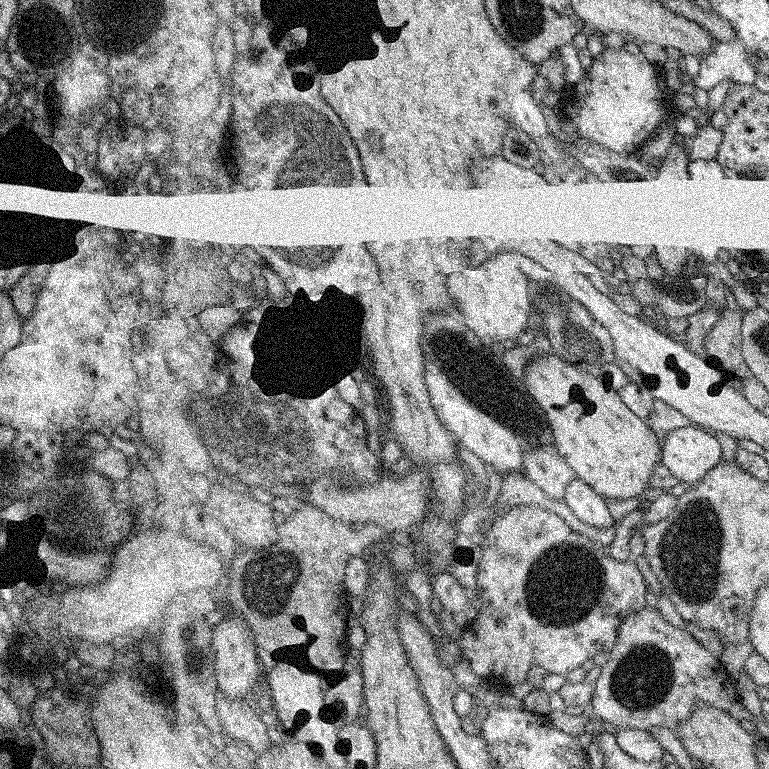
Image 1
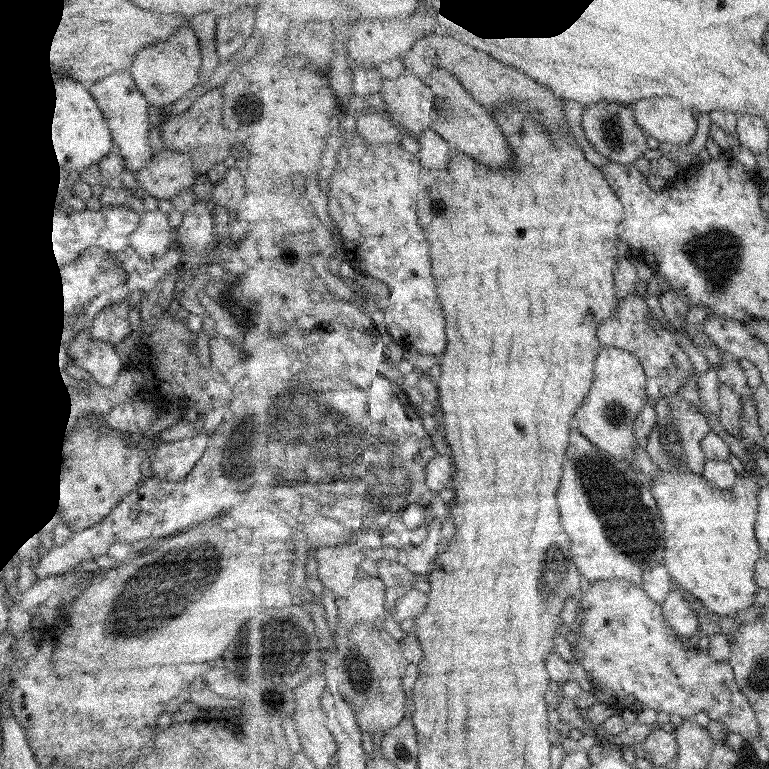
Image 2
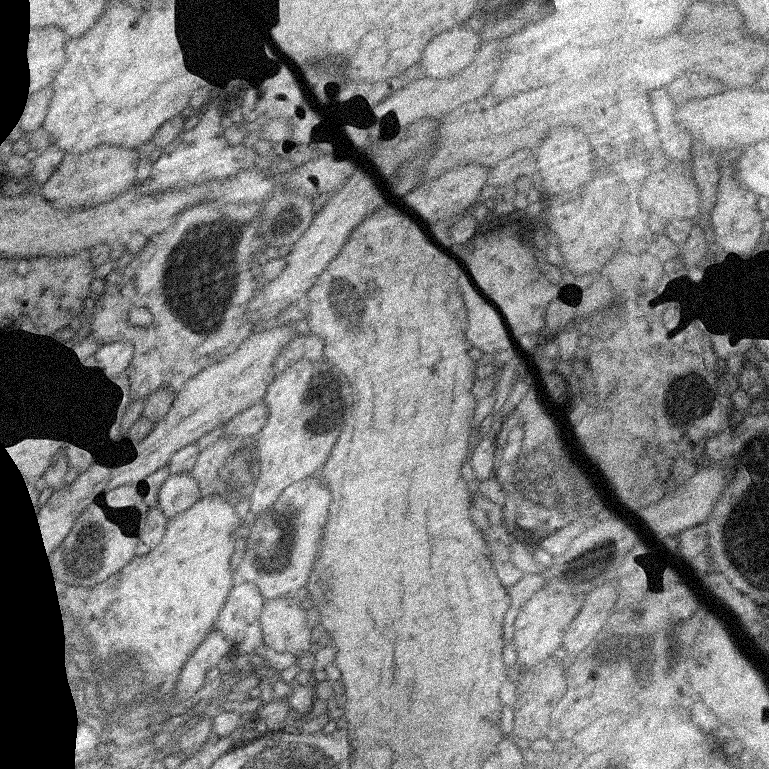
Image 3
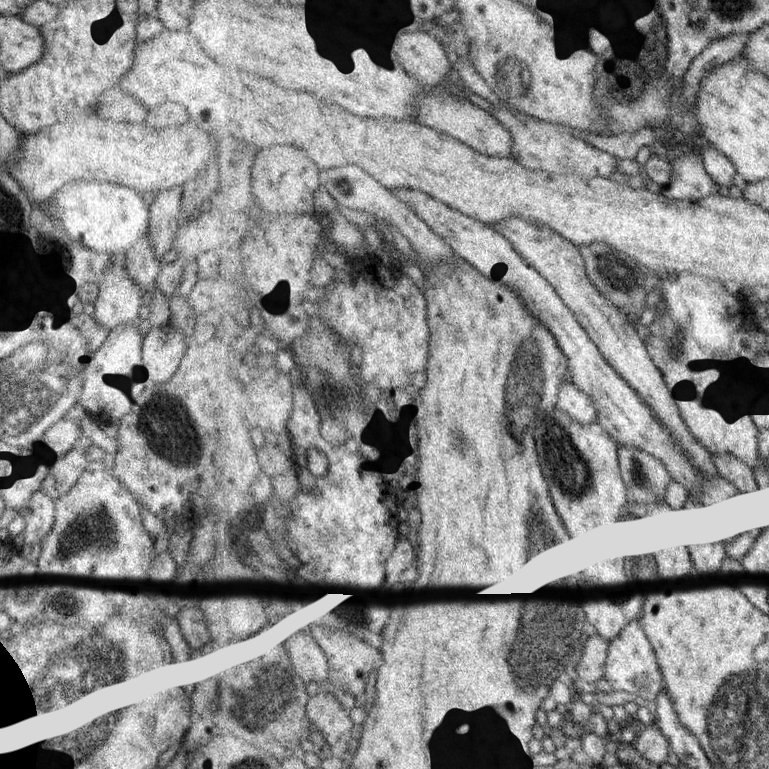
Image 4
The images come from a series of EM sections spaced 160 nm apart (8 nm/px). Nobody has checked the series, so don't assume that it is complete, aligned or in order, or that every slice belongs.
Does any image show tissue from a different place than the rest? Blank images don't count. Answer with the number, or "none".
none

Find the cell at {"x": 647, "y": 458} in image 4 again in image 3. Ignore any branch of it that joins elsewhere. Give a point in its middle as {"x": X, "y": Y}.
{"x": 249, "y": 425}

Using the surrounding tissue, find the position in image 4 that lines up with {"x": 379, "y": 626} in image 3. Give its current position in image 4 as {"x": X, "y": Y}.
{"x": 499, "y": 642}

